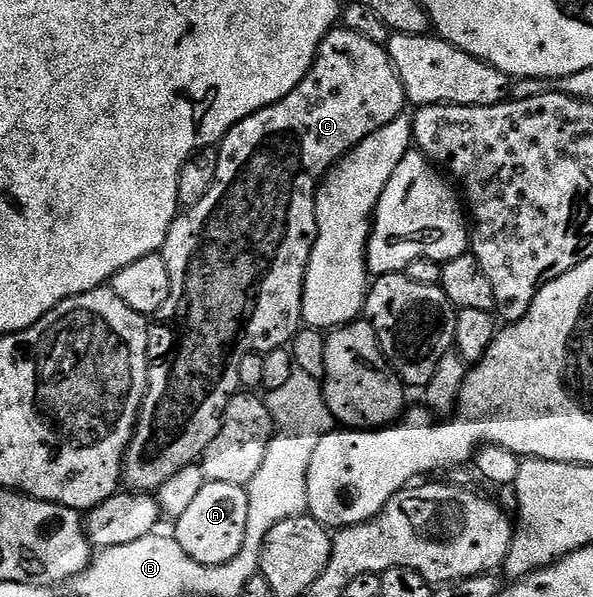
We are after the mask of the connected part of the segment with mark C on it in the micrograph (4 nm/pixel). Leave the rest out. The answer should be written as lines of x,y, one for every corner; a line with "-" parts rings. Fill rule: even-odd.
334,26
323,38
323,42
317,51
317,59
313,61
311,70
283,98
278,104
270,108
259,110
251,114
243,122
239,122
229,131
217,148
219,158
219,170
215,170
215,186
207,190
207,198
199,202
199,206
182,211
174,220
171,230
165,239
163,255
167,262
167,270
171,276
171,294
167,302
163,302
161,309
155,314
155,327
152,329
152,344
149,349
149,390
145,394
145,401
141,403
141,415
137,417
137,428
133,431
133,437
129,448
125,451
123,461
123,480
134,492
146,494
156,493
183,466
191,466
200,461
202,454
211,446
211,438
219,434
221,419
225,417
225,407
229,405
230,396
237,395
241,379
237,371
241,360
254,354
268,354
277,348
284,348
292,341
293,337
301,331
303,321
301,319
301,307
303,306
303,286
307,266
311,258
313,243
317,237
317,223
315,222
315,202
317,201
317,187
337,161
353,149
363,138
375,134
383,126
395,122
395,118
406,111
407,101
403,82
395,70
395,66
389,57
386,45
371,42
371,38
363,38
363,34
353,32
344,26

